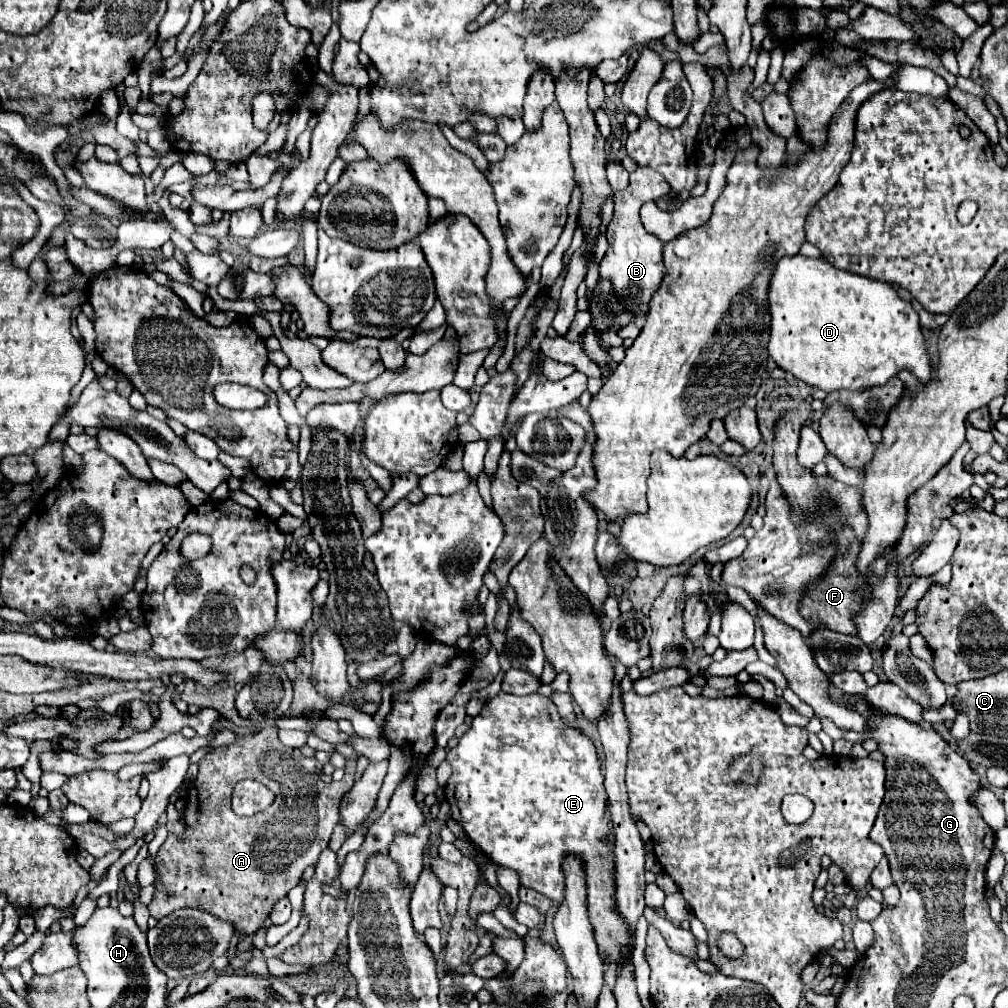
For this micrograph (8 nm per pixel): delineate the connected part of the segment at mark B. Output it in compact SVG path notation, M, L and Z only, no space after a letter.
M637 167L637 171L629 177L629 187L623 191L617 191L615 201L615 213L611 223L607 225L607 239L609 249L601 261L599 273L601 277L607 277L617 293L617 297L623 301L623 305L635 315L641 317L641 313L649 311L649 301L653 293L659 289L659 283L663 281L663 241L659 241L655 235L647 233L641 219L639 209L645 201L655 201L657 197L665 197L671 191L667 181L661 177L661 173L655 173L647 167Z

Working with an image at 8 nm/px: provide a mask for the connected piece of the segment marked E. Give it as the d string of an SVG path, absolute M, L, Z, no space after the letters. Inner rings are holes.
M499 693L493 699L489 699L483 709L479 711L479 715L473 717L471 727L465 731L465 735L459 739L459 743L453 749L447 749L447 763L451 765L451 777L445 785L445 799L451 805L451 817L463 825L467 837L497 865L505 865L511 867L519 873L521 877L521 885L535 889L543 895L547 895L549 899L553 899L555 903L561 903L563 895L565 895L565 877L561 873L561 855L565 853L575 853L585 861L587 867L587 887L589 887L589 917L595 929L595 939L599 945L599 953L603 959L607 961L617 961L621 963L621 957L627 953L629 945L627 945L627 925L621 921L621 917L615 915L615 897L613 897L613 889L615 889L615 877L613 877L613 841L611 841L611 821L607 817L607 793L605 793L605 785L603 785L603 775L601 775L601 767L599 767L599 759L597 759L597 751L593 741L579 729L571 729L563 723L555 703L539 693L531 693L525 697L519 695L511 695L511 693Z

